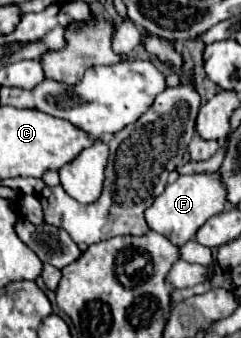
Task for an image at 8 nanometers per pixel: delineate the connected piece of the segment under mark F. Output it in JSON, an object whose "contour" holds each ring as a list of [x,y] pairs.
{"contour":[[[217,173],[209,175],[179,175],[179,179],[165,187],[161,195],[155,197],[153,205],[145,211],[145,221],[151,231],[165,235],[173,245],[185,245],[195,237],[197,229],[211,217],[225,209],[225,185]]]}

